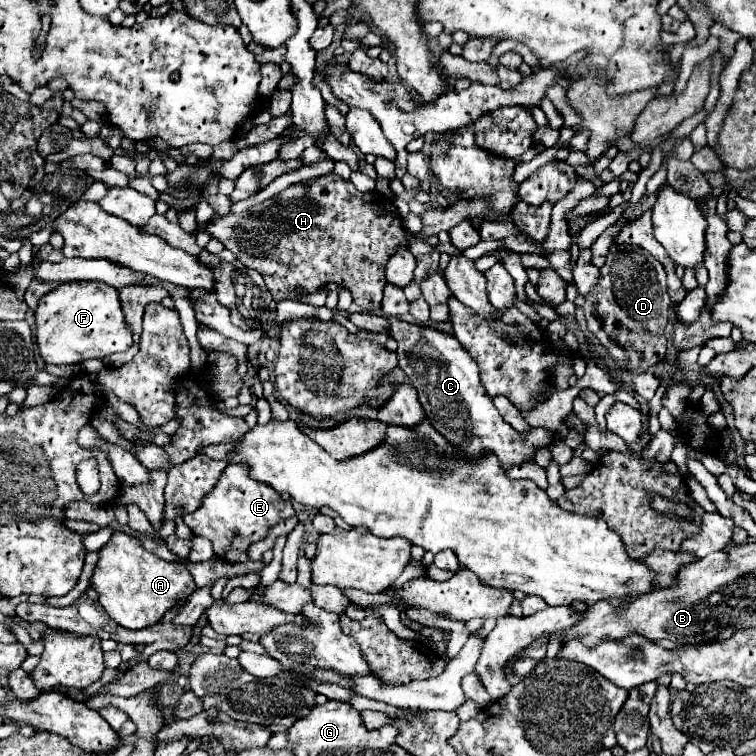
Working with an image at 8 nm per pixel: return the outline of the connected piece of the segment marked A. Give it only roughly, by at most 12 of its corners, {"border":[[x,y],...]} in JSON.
{"border":[[117,531],[91,577],[125,629],[159,623],[197,589],[185,565]]}

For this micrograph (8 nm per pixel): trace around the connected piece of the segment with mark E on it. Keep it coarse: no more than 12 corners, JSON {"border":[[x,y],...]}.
{"border":[[229,463],[183,519],[217,557],[247,561],[293,505]]}

